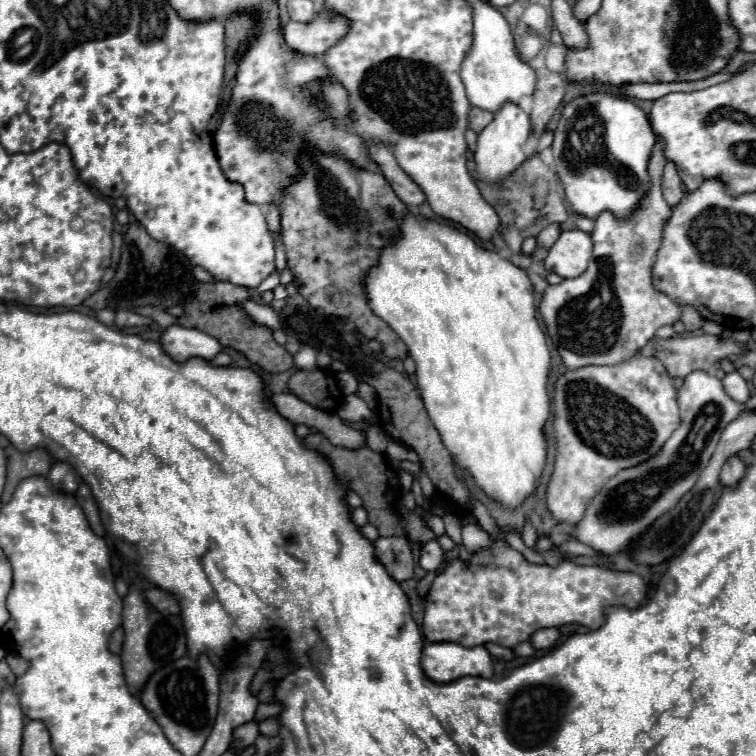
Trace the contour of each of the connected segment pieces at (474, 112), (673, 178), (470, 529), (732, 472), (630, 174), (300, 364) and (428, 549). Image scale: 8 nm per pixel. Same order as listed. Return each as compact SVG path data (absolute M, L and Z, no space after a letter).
M472 108L470 114L468 114L468 124L470 128L478 134L488 122L492 120L492 112L486 112L486 110L480 110L480 108Z
M666 162L664 176L662 176L662 192L664 192L664 200L670 206L676 206L676 202L680 202L680 198L684 194L684 186L680 182L680 176L676 172L674 162Z
M470 524L470 526L462 528L462 544L466 550L476 552L482 548L492 548L494 538L486 530L482 530L478 524Z
M732 456L722 466L722 472L720 472L720 484L722 484L722 488L736 488L738 482L744 478L744 472L746 472L744 462L738 456Z
M594 92L570 100L562 110L552 142L556 174L570 210L588 218L612 210L618 218L626 218L648 190L646 164L654 142L648 116L632 98Z
M304 346L296 356L294 356L294 366L298 370L320 370L316 362L316 350L310 346Z
M432 538L428 542L424 542L422 552L420 552L420 566L426 572L438 572L444 566L444 550L438 544L438 538Z

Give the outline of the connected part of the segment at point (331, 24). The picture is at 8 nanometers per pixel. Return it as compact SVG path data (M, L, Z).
M322 10L316 14L316 20L308 26L300 22L286 22L282 26L284 42L294 52L294 56L320 56L328 46L334 46L348 30L348 22L344 18L330 20L328 12Z

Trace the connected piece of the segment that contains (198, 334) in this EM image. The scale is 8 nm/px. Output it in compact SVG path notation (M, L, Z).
M178 324L168 326L162 332L160 346L174 362L186 362L190 358L212 360L218 352L222 352L220 342L216 342L216 338L212 338L210 334Z

